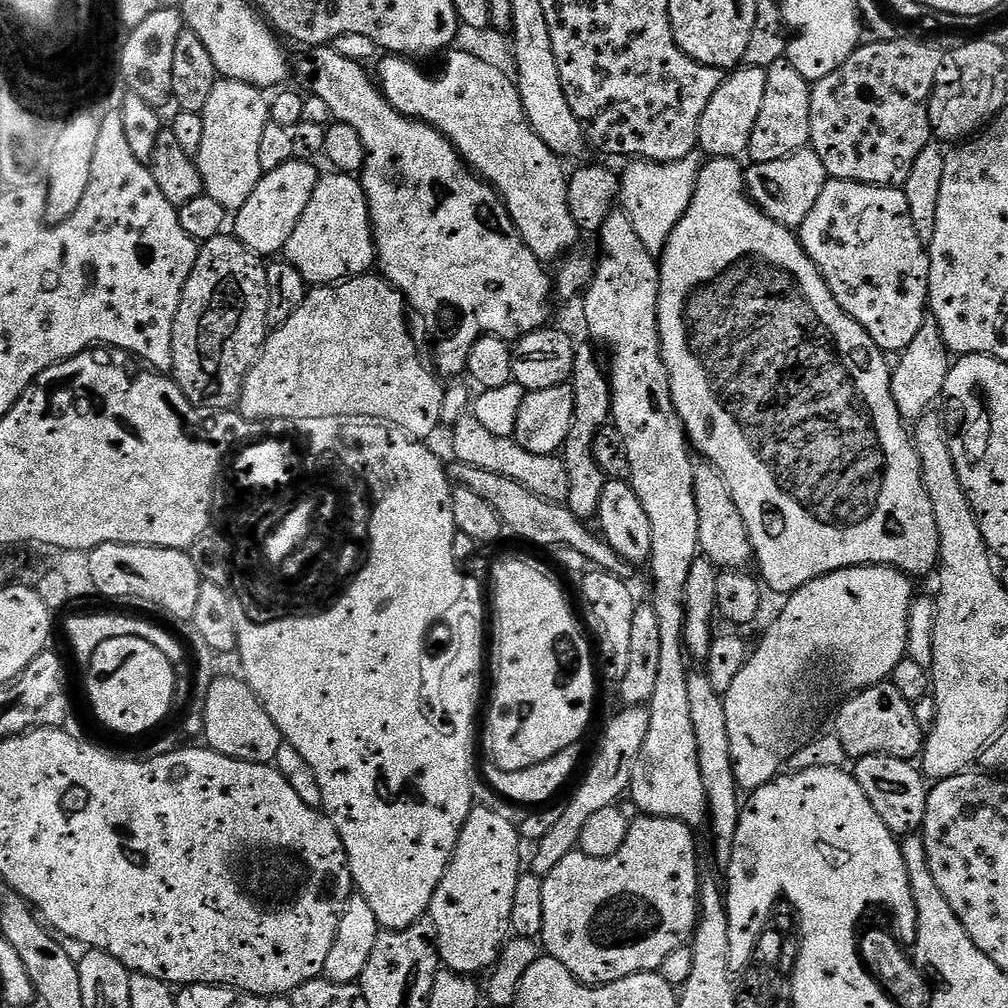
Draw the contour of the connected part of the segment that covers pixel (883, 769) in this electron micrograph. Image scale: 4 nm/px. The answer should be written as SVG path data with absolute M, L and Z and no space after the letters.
M882 754L861 756L855 764L854 775L858 786L862 786L866 798L870 798L870 806L878 810L878 818L886 822L888 829L898 838L919 833L924 826L930 791L929 781L923 771L911 760Z

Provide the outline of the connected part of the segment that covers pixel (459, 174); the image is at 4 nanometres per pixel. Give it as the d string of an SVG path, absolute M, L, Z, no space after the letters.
M312 46L301 52L304 53L297 60L295 57L294 60L294 76L297 76L304 84L308 84L312 80L311 95L322 98L322 102L326 102L326 106L330 106L333 121L354 126L354 130L358 130L358 134L362 138L364 147L362 183L368 199L368 209L372 215L372 234L376 238L378 272L404 295L407 307L415 315L417 312L424 319L425 326L432 331L432 336L436 339L435 371L444 378L459 377L459 372L463 373L467 369L470 346L474 346L474 342L478 342L478 338L501 336L503 340L515 342L526 333L537 332L539 328L545 327L549 323L548 299L553 299L554 296L554 284L550 279L550 272L544 269L547 267L534 255L530 246L526 246L522 234L510 218L508 207L504 205L504 199L496 193L495 188L488 181L480 179L475 171L468 167L468 163L456 152L455 146L437 128L432 128L424 121L416 120L412 116L404 116L392 106L384 97L384 93L380 91L379 83L374 79L373 73L369 69L367 72L364 69L367 67L361 61L342 58L342 54L338 54L335 46Z

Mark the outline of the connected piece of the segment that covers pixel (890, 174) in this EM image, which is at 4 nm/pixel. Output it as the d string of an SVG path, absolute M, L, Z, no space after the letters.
M877 40L875 42L861 43L859 48L834 70L834 74L826 74L826 78L815 81L812 84L812 97L810 98L810 147L812 151L822 158L822 166L826 166L829 177L834 180L849 180L859 184L877 184L883 188L895 188L903 186L906 178L910 178L910 170L918 159L918 154L933 139L932 127L930 126L930 114L926 107L926 98L931 97L932 91L936 89L936 78L945 67L945 57L940 57L940 52L932 44L923 44L920 40Z

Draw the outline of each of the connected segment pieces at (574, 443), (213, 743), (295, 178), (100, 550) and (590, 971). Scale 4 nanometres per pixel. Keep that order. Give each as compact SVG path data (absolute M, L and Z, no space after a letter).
M577 347L572 371L571 386L574 392L574 416L562 449L562 459L569 475L569 494L566 499L568 509L579 520L595 521L598 517L598 502L602 502L602 490L608 485L598 458L594 456L594 438L602 428L609 427L612 414L612 385L609 377L600 369L596 356L588 348Z
M232 676L213 679L209 687L202 740L212 751L226 758L255 764L272 764L282 743L278 726L274 726L256 693L243 679L235 680Z
M293 158L276 170L263 173L258 186L254 186L254 194L246 198L246 206L234 214L236 239L261 258L272 258L268 256L275 252L276 255L283 253L290 234L294 234L294 226L298 226L298 218L302 218L302 210L310 206L310 198L320 181L321 173L316 172L316 166L311 160Z
M103 544L87 553L86 560L88 560L88 576L102 595L113 596L116 600L122 599L123 596L133 596L136 600L145 600L146 603L169 612L176 620L191 621L202 579L185 549L155 548L141 544Z
M640 814L629 823L626 842L622 842L622 850L618 850L618 854L614 854L610 858L590 858L585 852L579 850L574 850L570 854L566 854L566 858L562 858L562 862L558 862L558 866L554 866L554 870L550 870L548 875L543 877L543 951L545 948L548 951L545 953L551 959L562 962L562 966L566 966L566 970L570 970L581 984L589 986L612 984L614 981L621 980L627 976L636 976L639 972L656 972L660 967L660 963L666 958L666 954L685 947L689 943L690 937L696 931L698 901L700 899L700 885L702 883L700 868L696 865L696 835L697 833L692 827L689 824L683 824L681 820Z

